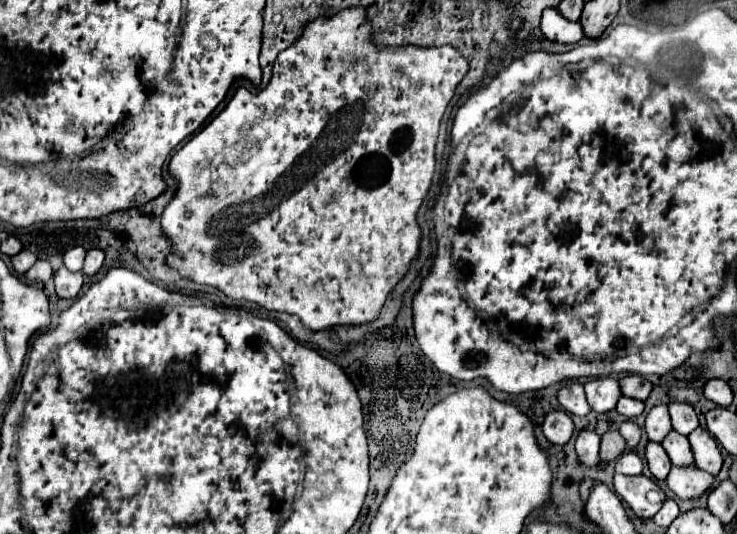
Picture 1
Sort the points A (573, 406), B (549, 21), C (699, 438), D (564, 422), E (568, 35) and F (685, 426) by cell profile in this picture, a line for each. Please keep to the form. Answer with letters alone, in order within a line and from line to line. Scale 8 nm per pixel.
A
B E
C
D
F

